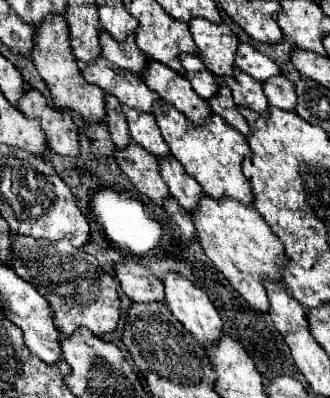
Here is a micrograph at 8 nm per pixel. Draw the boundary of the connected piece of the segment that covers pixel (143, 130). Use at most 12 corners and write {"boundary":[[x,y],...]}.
{"boundary":[[125,107],[129,133],[157,157],[171,155],[153,115]]}

